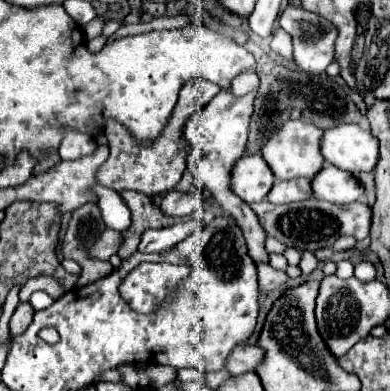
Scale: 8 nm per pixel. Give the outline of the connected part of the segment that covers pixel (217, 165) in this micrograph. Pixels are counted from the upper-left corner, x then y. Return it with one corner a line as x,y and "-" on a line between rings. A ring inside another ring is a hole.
222,90
210,104
206,104
202,110
198,110
184,124
182,140
186,142
184,152
186,152
188,170
194,174
196,180
200,180
204,186
208,186
208,190
212,192
216,202
224,208
224,212
228,212
238,222
238,226
244,230
248,252
250,252
252,260
268,262
268,252
264,248
264,232
262,232
262,226
258,224
256,212
244,200
240,200
230,188
230,172
246,148
252,100
254,100
254,94
248,94
248,96
236,100
236,98
232,98
232,94
228,90

